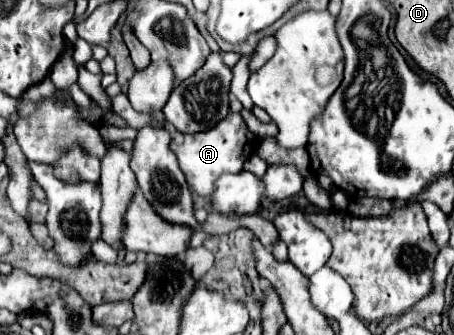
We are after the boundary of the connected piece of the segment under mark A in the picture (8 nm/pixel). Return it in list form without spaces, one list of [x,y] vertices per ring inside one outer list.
[[[229,114],[225,120],[221,120],[213,130],[205,130],[201,134],[181,134],[173,126],[165,124],[165,128],[171,132],[171,150],[175,152],[179,160],[179,168],[183,170],[187,184],[199,194],[199,196],[211,196],[215,180],[225,172],[241,172],[243,162],[247,158],[245,144],[247,144],[247,124],[241,118],[241,114]]]

